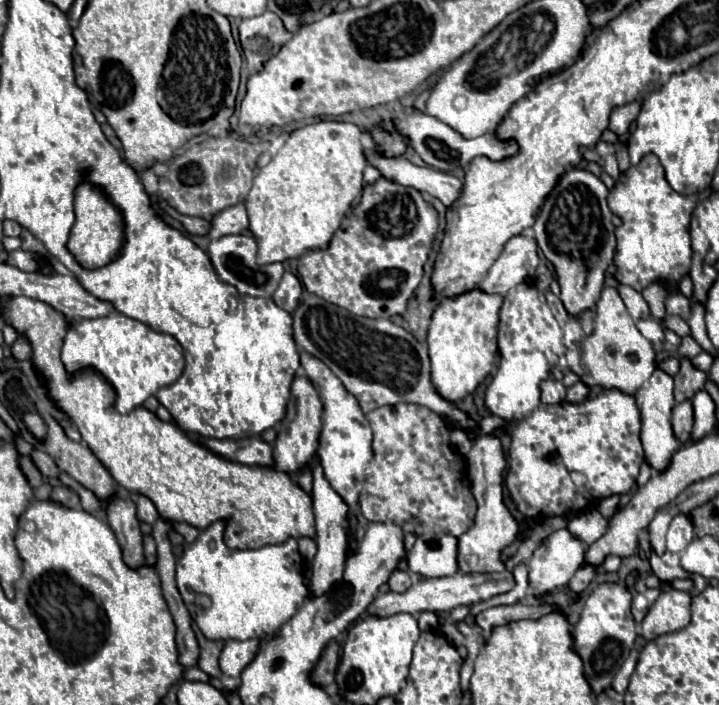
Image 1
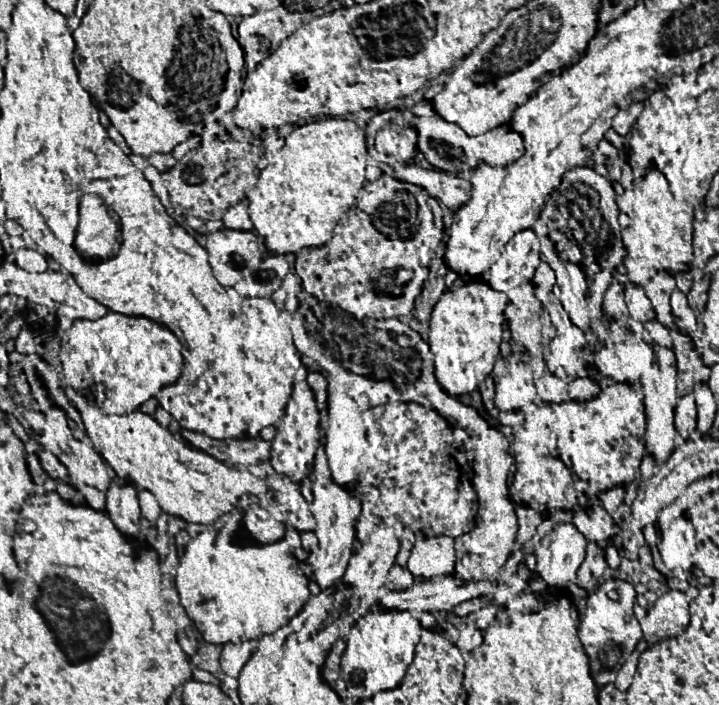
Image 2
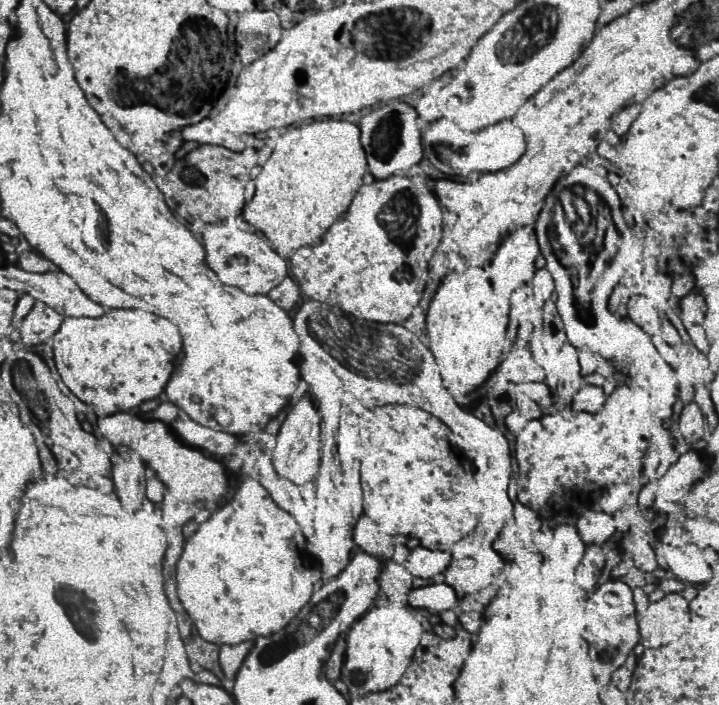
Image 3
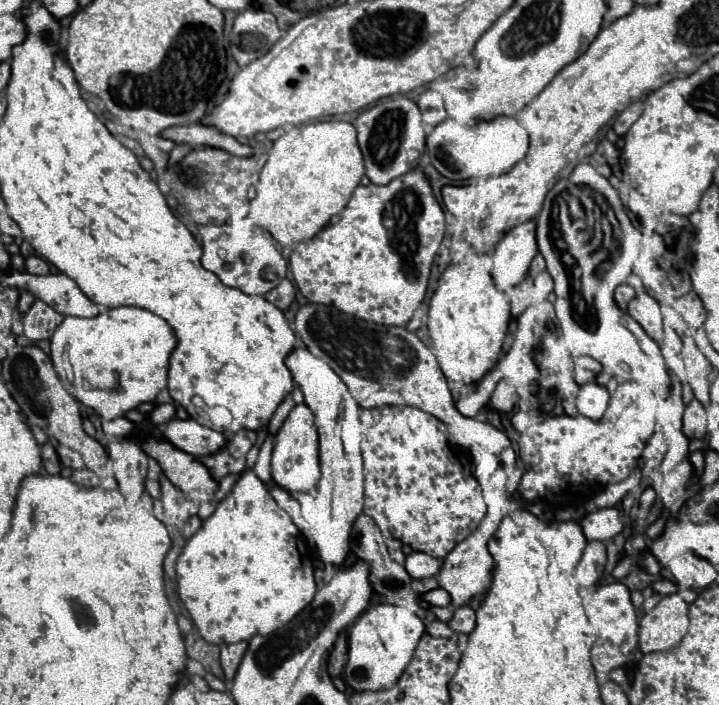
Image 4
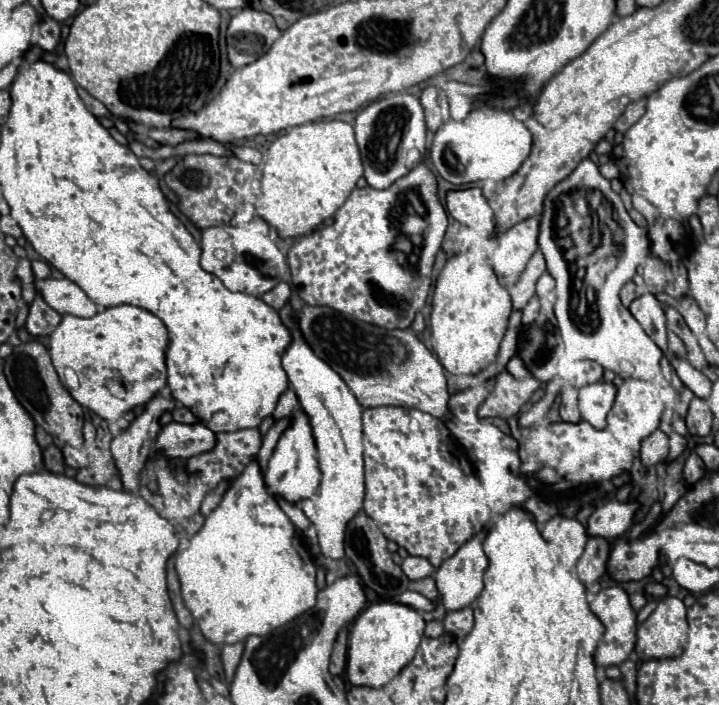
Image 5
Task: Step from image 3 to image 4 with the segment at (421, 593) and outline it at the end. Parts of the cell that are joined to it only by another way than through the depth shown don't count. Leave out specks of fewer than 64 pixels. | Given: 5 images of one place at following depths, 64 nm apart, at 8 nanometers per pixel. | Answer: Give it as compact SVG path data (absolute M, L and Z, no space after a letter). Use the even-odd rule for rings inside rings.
M436 588L436 590L428 592L428 594L424 594L424 598L426 598L430 604L434 604L434 606L448 606L448 604L450 604L450 596L448 596L448 592L442 590L442 588Z

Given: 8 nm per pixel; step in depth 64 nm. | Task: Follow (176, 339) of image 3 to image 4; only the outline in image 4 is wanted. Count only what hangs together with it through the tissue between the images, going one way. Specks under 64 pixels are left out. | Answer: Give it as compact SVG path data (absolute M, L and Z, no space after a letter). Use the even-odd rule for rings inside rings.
M120 306L94 318L66 316L52 334L50 344L50 356L62 382L66 380L64 364L68 362L74 370L70 394L104 420L116 420L142 402L154 402L156 394L166 388L168 358L176 338L160 316L144 308Z

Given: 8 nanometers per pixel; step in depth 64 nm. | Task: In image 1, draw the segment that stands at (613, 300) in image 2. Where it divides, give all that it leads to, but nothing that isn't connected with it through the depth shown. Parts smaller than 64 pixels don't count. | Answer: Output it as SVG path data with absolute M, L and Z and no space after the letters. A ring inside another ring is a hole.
M614 286L602 290L602 296L596 304L596 330L590 338L574 344L568 352L570 368L580 374L582 382L588 386L604 386L604 388L618 388L626 394L636 394L642 382L654 372L656 368L656 354L652 344L638 332L634 326L632 316L624 308L620 294Z

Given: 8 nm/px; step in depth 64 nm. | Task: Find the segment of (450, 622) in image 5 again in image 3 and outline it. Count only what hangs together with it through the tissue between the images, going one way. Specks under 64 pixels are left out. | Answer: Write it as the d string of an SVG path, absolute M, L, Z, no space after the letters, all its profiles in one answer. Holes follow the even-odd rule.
M460 612L460 616L458 616L458 624L460 624L466 632L472 632L472 634L474 634L474 632L480 628L482 618L480 618L478 612Z

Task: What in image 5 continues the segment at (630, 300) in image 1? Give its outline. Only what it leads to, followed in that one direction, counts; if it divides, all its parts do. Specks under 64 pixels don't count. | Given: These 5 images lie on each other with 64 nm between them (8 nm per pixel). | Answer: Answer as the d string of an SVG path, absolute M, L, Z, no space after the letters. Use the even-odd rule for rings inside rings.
M642 294L630 304L630 312L640 322L644 332L658 344L658 348L662 348L662 352L668 352L666 316L658 298L654 294Z

